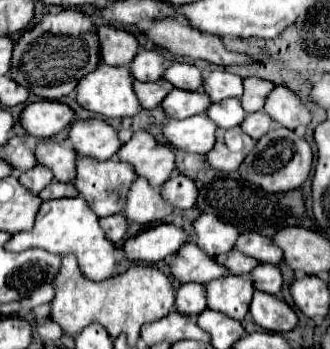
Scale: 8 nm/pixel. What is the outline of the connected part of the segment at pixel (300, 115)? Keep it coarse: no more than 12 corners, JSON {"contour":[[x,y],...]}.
{"contour":[[275,87],[263,111],[281,127],[307,127],[309,109],[287,87]]}

